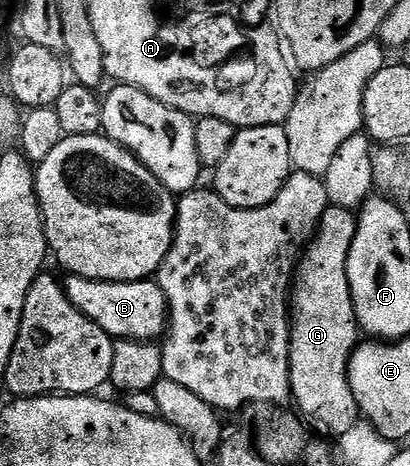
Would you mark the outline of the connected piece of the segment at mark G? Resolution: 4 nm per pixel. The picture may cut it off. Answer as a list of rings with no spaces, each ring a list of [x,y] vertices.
[[[326,212],[317,235],[310,240],[297,265],[291,289],[289,369],[292,399],[301,407],[304,423],[321,438],[340,438],[362,419],[349,381],[349,360],[359,343],[359,325],[347,278],[347,258],[356,229],[356,215]]]

